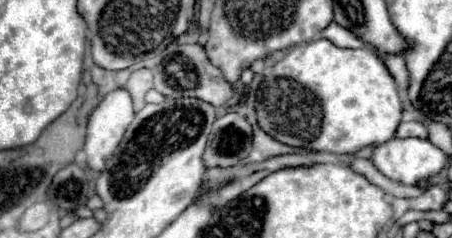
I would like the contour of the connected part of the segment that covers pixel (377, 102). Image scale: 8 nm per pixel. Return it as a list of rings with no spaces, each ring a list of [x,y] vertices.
[[[329,39],[301,43],[271,69],[257,91],[257,123],[283,145],[327,153],[357,153],[369,145],[381,145],[395,137],[401,121],[401,99],[385,63],[371,49],[341,49]]]

